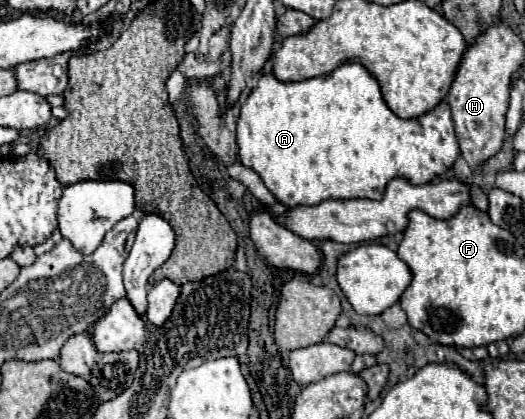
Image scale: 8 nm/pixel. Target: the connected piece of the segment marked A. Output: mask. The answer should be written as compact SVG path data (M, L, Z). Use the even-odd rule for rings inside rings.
M358 62L302 82L280 82L272 72L264 72L238 118L242 164L258 172L286 208L338 198L380 200L392 178L426 184L446 172L458 154L448 102L420 118L402 120L388 110L378 80Z

